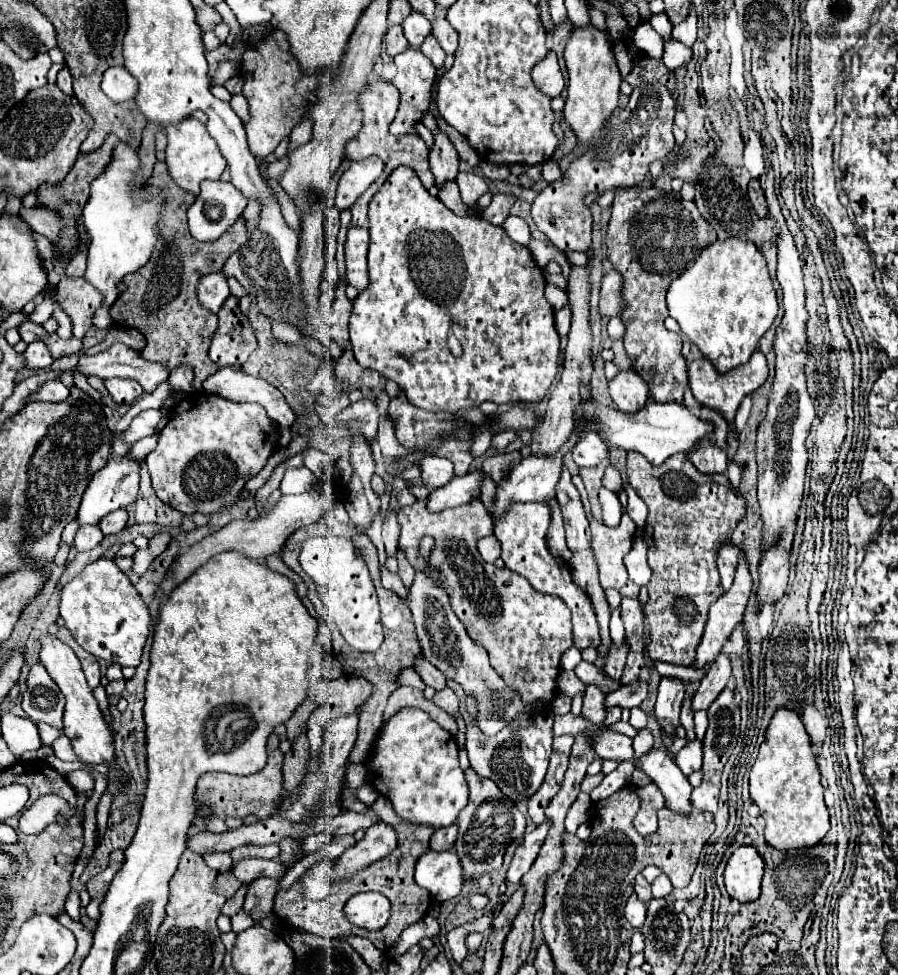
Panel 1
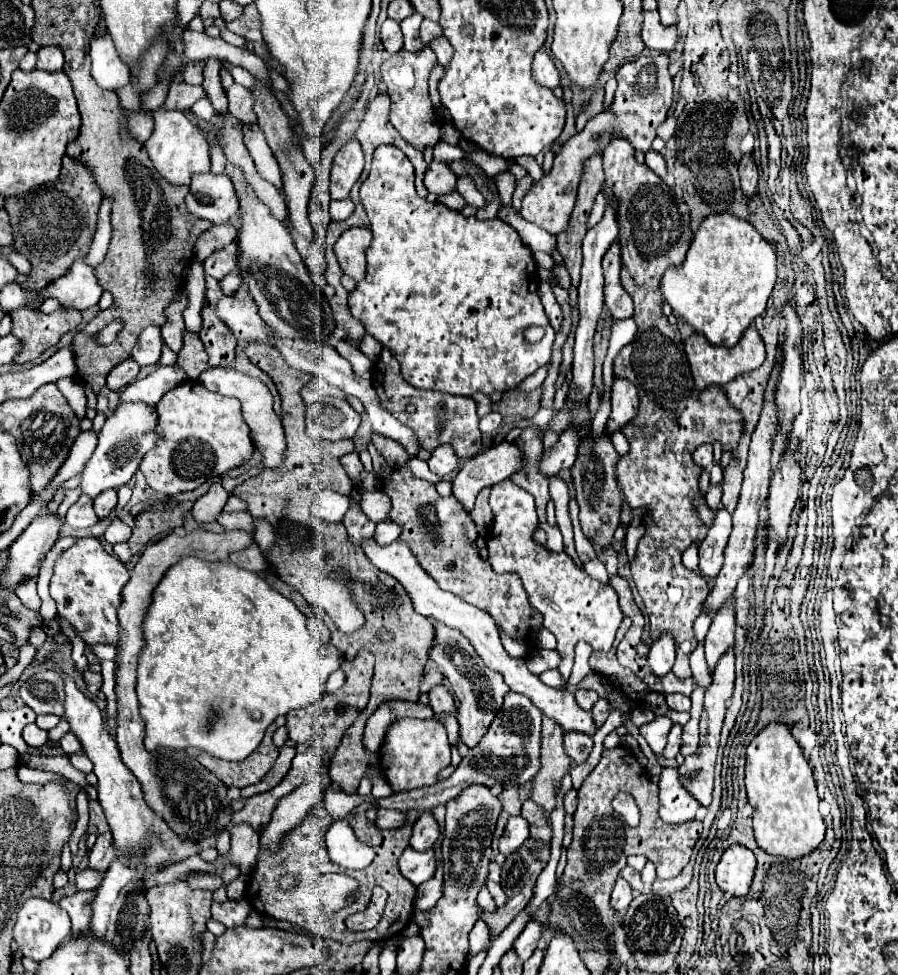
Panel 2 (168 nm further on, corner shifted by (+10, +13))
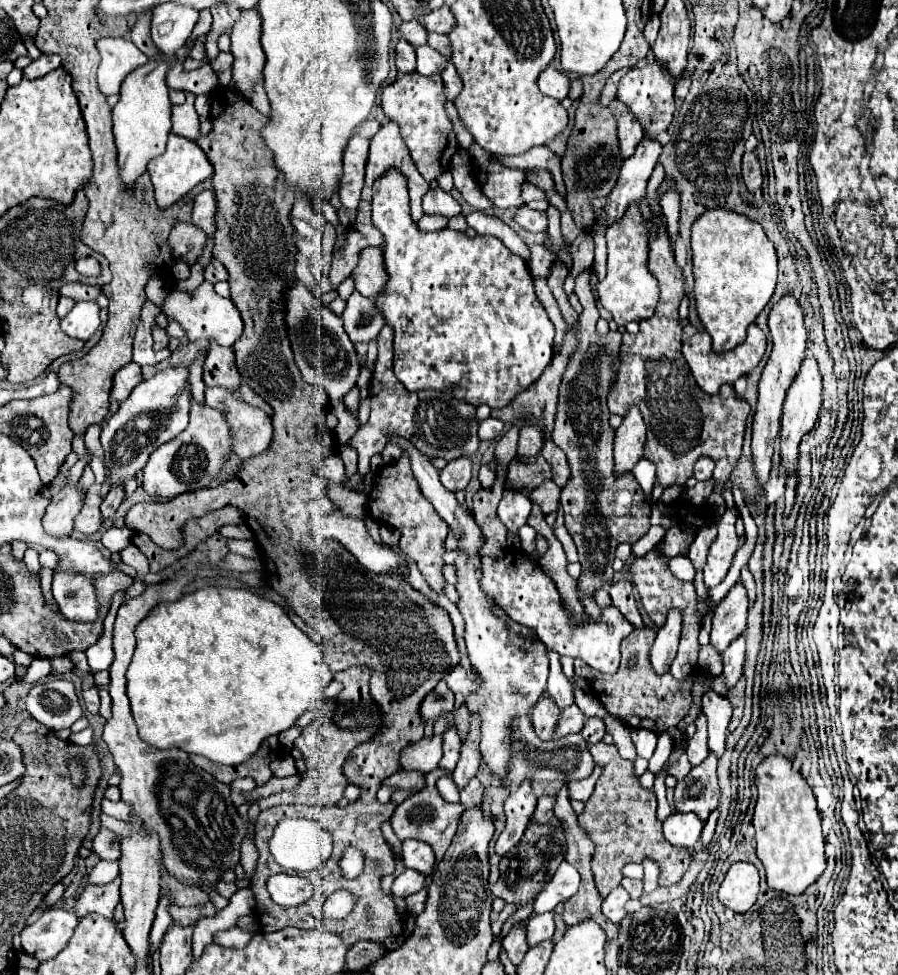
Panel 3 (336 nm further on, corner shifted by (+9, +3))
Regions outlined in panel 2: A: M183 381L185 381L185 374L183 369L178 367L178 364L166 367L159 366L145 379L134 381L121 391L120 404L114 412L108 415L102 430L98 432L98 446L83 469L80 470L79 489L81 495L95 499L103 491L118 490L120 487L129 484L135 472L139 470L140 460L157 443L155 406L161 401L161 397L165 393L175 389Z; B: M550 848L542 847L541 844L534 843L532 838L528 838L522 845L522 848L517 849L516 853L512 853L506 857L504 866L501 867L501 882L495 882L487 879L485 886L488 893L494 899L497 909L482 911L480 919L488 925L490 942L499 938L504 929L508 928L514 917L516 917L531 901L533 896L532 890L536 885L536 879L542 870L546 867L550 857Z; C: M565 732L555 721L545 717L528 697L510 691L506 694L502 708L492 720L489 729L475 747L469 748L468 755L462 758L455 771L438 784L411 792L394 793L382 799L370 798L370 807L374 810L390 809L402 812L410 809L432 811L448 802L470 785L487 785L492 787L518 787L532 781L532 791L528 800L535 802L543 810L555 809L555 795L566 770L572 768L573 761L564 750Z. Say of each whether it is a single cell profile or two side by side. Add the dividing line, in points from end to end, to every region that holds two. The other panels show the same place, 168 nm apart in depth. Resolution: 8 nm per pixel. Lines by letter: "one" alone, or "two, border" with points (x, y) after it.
A: two, border (120, 404), (140, 401), (148, 407), (154, 408)
B: two, border (501, 882), (501, 888), (506, 895), (506, 900), (497, 908)
C: two, border (544, 715), (540, 723), (539, 768), (532, 777), (532, 780)

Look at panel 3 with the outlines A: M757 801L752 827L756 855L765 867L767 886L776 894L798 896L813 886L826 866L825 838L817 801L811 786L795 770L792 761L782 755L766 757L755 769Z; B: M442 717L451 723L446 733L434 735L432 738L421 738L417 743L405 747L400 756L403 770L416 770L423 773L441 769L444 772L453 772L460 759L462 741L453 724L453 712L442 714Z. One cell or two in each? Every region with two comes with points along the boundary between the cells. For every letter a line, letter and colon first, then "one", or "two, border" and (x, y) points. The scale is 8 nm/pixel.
A: one
B: two, border (442, 736), (441, 756), (437, 763), (438, 767)

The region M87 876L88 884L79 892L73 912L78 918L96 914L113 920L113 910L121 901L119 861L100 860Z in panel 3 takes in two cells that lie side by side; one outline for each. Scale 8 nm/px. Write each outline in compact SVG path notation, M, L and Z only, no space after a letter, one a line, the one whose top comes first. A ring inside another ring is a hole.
M100 860L94 869L87 874L88 883L104 884L120 876L120 864L118 860Z
M119 877L104 884L88 883L79 892L74 903L73 912L78 915L78 918L84 915L96 914L113 920L113 910L121 901L120 883Z

